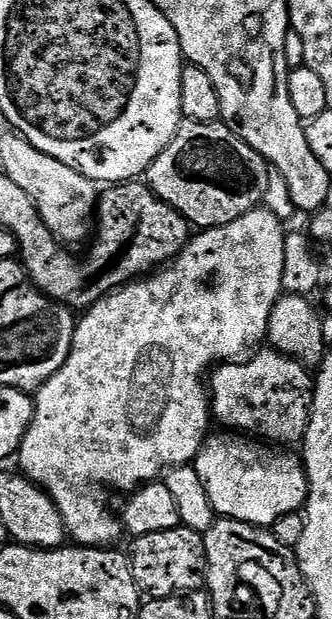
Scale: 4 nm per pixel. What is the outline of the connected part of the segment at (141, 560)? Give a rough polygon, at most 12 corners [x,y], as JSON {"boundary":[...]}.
{"boundary":[[186,526],[141,535],[130,550],[148,599],[199,591],[203,534]]}

